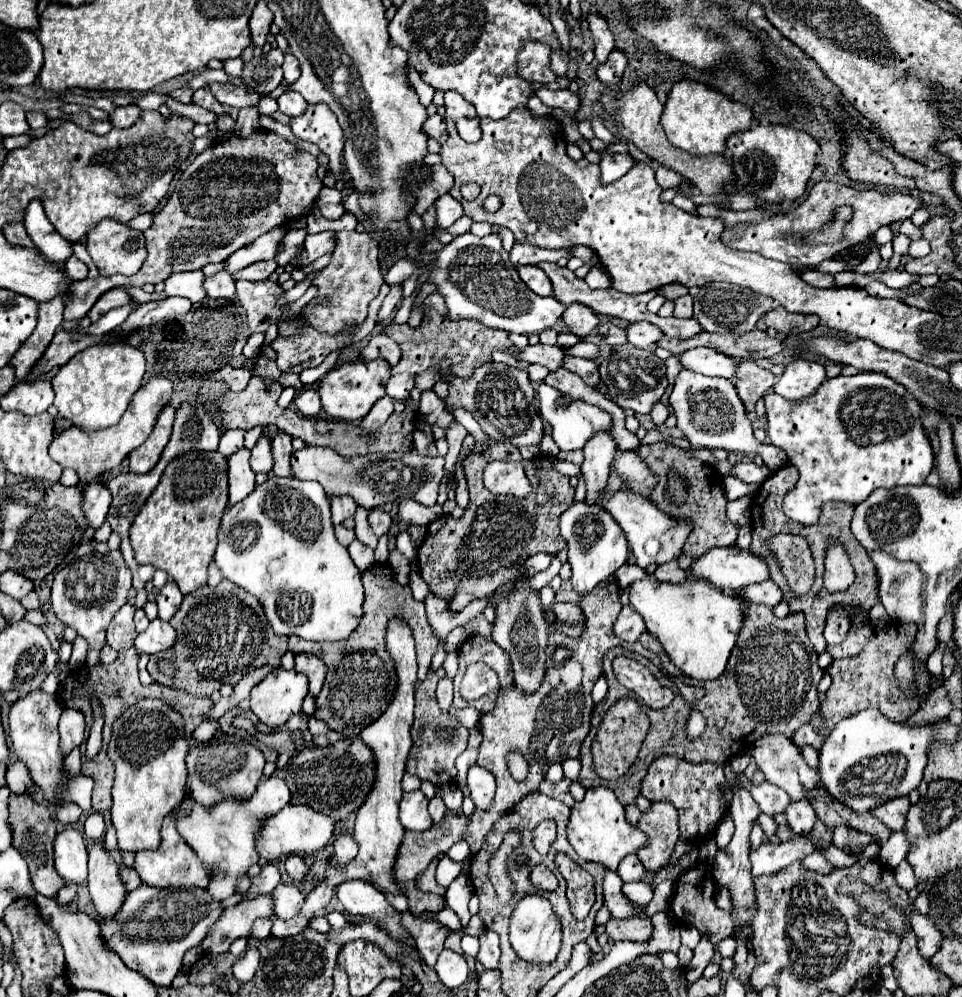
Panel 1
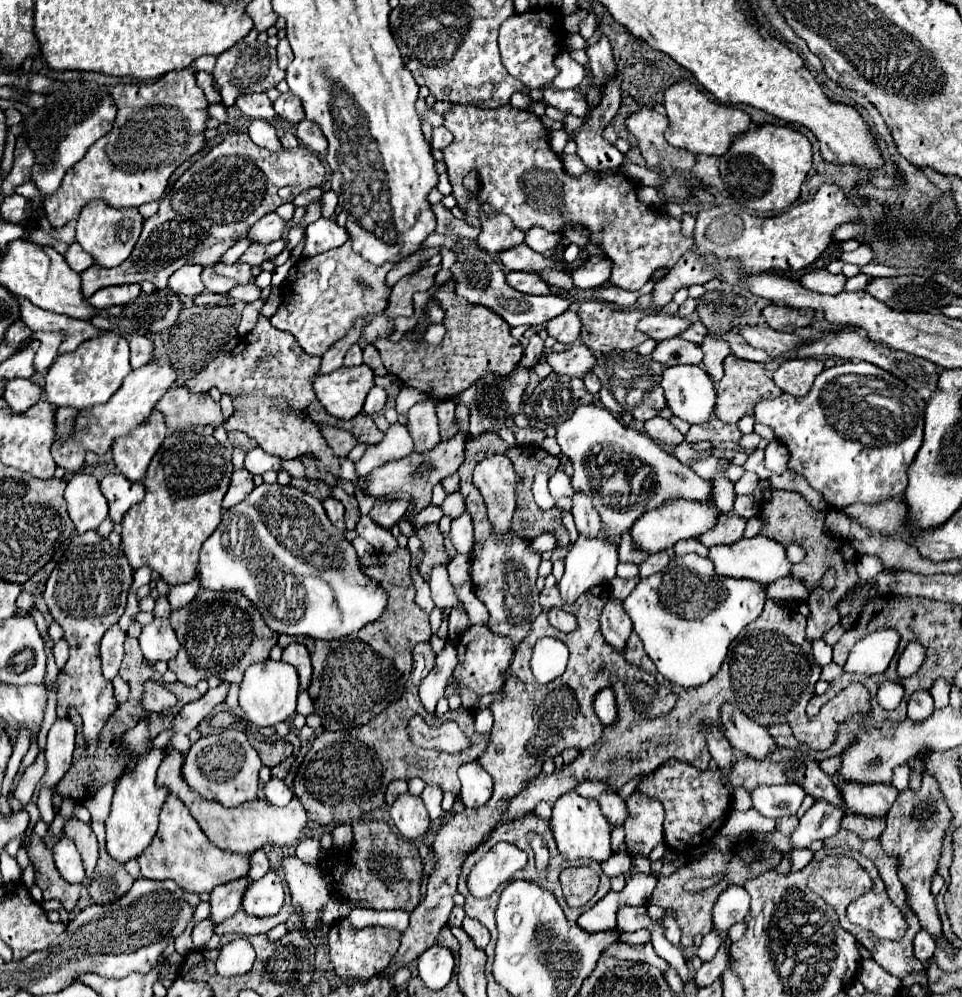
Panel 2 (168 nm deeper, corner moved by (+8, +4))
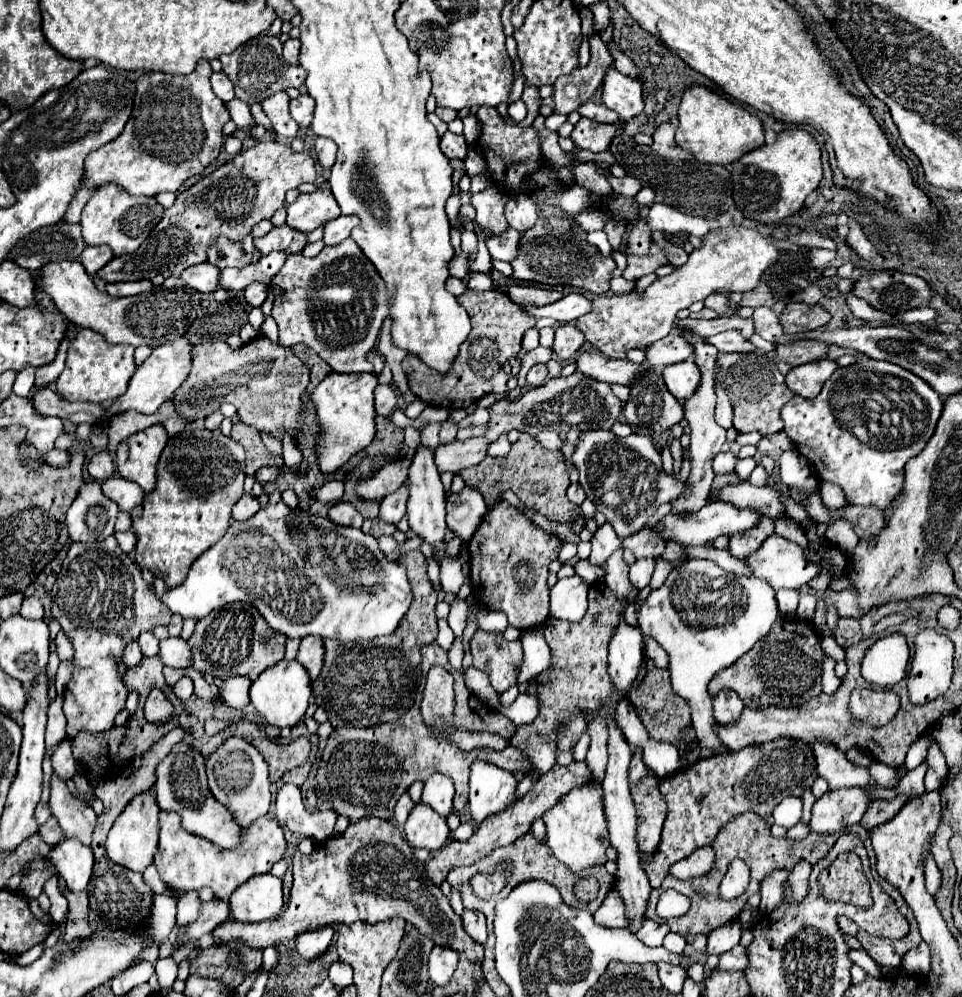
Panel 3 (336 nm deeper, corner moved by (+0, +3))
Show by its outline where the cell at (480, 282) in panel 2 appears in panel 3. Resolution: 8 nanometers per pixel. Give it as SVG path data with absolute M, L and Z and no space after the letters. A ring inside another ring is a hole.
M569 293L563 299L559 299L557 303L551 303L547 307L531 307L525 311L531 313L531 317L535 317L535 319L551 317L559 323L573 323L575 319L589 313L591 309L593 309L593 305L587 297L583 297L581 293Z

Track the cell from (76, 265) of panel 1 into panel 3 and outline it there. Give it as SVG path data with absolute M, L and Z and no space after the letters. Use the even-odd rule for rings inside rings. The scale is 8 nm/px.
M99 245L99 247L87 247L83 251L81 263L87 269L87 273L93 277L99 269L103 269L109 261L113 259L113 251L107 245Z

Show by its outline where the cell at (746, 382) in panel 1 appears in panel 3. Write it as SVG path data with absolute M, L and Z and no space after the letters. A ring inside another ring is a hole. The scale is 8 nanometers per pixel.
M725 353L717 359L715 377L731 399L735 411L733 427L739 433L759 431L763 437L769 437L783 431L783 419L779 411L793 397L793 393L785 385L785 377L779 373L772 358L757 353Z

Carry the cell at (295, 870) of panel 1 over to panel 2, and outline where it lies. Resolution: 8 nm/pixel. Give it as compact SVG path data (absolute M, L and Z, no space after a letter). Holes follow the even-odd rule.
M297 856L283 858L283 874L291 898L303 908L301 920L307 928L319 926L319 910L329 902L325 874L315 864L305 864Z

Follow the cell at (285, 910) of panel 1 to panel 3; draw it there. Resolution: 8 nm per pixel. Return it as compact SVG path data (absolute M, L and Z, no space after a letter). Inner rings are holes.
M265 873L251 877L229 897L229 911L233 919L243 923L265 921L277 917L283 911L283 891L281 879Z

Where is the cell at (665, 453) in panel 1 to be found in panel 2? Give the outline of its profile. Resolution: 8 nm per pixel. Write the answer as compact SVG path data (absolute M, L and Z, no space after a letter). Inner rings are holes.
M719 514L715 526L709 532L701 534L697 540L707 548L715 544L733 544L743 536L743 530L745 530L745 518L737 514Z

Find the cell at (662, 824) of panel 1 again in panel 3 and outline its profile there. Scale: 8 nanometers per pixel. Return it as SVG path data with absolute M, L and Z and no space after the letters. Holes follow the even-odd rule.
M647 775L639 783L631 783L631 797L637 809L637 843L643 853L653 853L659 845L667 803L659 793L659 779Z

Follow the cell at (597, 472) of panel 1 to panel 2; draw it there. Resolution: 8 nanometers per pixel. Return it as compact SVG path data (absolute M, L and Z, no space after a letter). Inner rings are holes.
M575 490L573 494L573 516L575 516L575 526L579 532L583 532L585 536L599 536L599 528L601 528L601 518L597 514L597 510L593 508L593 500L587 492Z

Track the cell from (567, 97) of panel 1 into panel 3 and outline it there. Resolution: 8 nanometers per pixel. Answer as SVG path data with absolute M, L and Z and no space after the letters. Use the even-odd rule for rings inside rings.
M593 101L583 103L577 111L581 113L581 117L589 117L589 119L599 121L599 123L617 123L617 121L619 121L619 117L617 117L615 111L607 109L607 107L601 105L601 103L593 103Z

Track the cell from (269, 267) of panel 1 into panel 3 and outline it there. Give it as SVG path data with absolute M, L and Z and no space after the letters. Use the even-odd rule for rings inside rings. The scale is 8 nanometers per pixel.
M289 225L273 227L267 235L255 239L255 247L261 251L261 255L267 255L271 251L285 251L285 253L301 253L307 245L307 235L291 229Z

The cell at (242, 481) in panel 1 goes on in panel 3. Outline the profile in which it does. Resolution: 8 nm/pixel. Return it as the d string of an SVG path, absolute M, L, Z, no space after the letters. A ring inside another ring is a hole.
M245 493L233 507L233 519L245 521L245 519L253 517L257 511L259 511L259 501L251 493Z

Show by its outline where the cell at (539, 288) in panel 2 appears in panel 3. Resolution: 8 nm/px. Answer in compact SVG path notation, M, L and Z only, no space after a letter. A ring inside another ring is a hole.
M511 285L507 295L521 307L531 307L531 305L543 307L543 305L555 303L555 301L559 301L563 297L561 291L549 291L549 289L539 289L539 287L531 287L531 285L529 287Z

